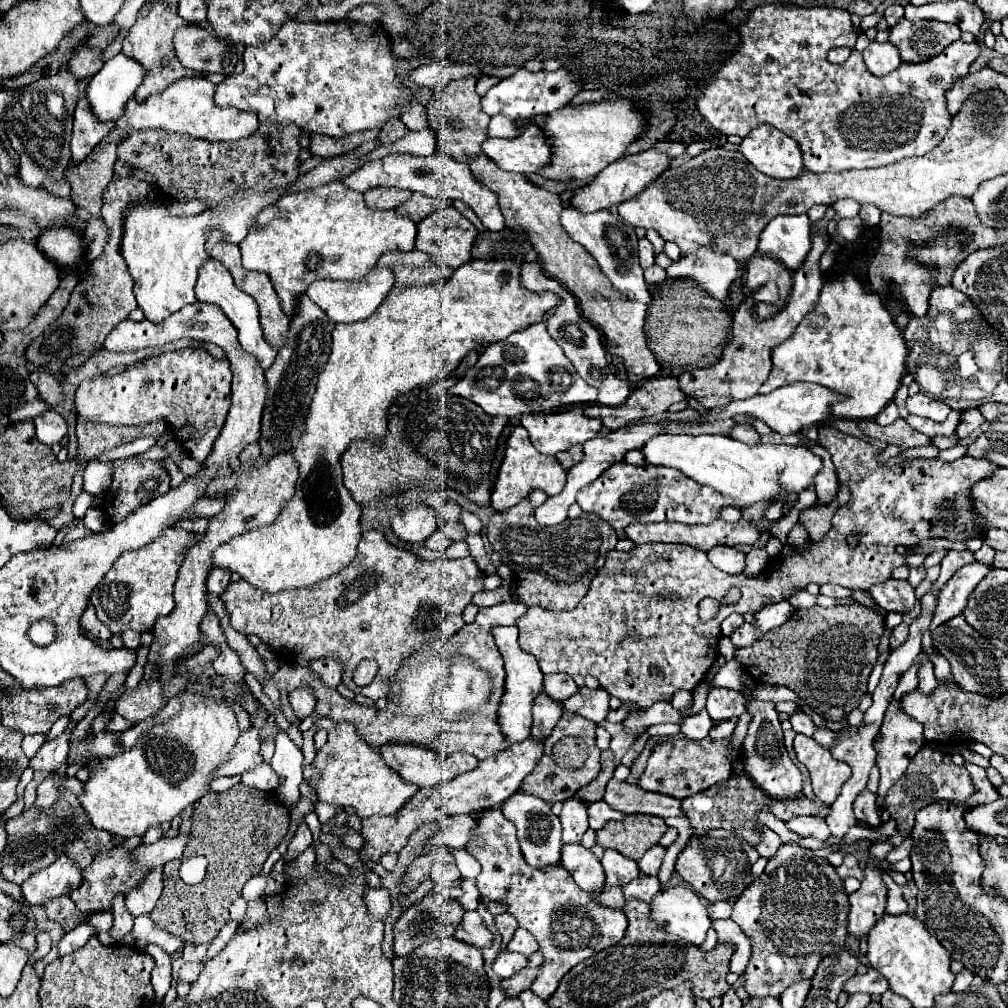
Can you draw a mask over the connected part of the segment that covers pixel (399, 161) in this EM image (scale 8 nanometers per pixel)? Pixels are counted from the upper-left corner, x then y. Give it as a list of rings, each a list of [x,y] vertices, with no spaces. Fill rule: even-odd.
[[[435,150],[431,156],[425,156],[425,158],[411,156],[411,154],[389,154],[381,160],[363,164],[353,174],[343,178],[343,184],[361,194],[375,186],[395,186],[395,188],[405,188],[411,192],[421,192],[421,194],[427,194],[433,198],[463,200],[467,206],[473,208],[473,212],[477,214],[477,218],[483,222],[483,226],[487,230],[499,232],[505,228],[503,214],[497,206],[495,194],[491,194],[491,190],[487,190],[485,186],[479,186],[479,182],[475,182],[475,178],[471,178],[471,170],[467,170],[467,164],[455,162],[447,154],[439,154],[439,150]]]

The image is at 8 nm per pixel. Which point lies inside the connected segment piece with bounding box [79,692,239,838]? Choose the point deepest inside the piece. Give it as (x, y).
(171, 766)

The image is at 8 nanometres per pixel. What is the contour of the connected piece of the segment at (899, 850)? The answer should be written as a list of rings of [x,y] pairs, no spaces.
[[[905,838],[899,846],[895,846],[895,848],[885,856],[885,860],[887,860],[889,864],[893,864],[893,862],[899,862],[899,860],[907,858],[909,852],[911,852],[911,838]]]

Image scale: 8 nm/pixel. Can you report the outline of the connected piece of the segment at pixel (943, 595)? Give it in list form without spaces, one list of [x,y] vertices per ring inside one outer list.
[[[973,562],[973,564],[967,564],[967,566],[959,568],[955,572],[955,576],[951,576],[945,582],[945,586],[939,590],[937,606],[933,610],[933,618],[931,618],[931,626],[929,626],[931,632],[935,632],[937,626],[945,624],[947,620],[951,620],[951,618],[955,618],[957,614],[963,612],[963,608],[967,606],[969,594],[975,590],[979,580],[989,570],[991,568],[981,564],[981,562]]]

